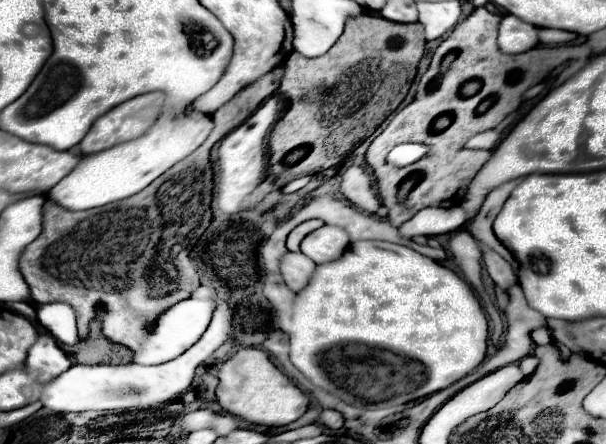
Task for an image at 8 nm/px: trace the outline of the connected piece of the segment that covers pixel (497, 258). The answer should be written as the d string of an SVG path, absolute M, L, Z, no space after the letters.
M479 243L479 249L483 253L483 261L485 261L485 267L487 267L487 273L491 275L491 279L495 281L497 287L501 289L509 289L511 285L517 283L517 277L511 269L511 265L495 251L491 251L489 247L483 247L483 243Z

